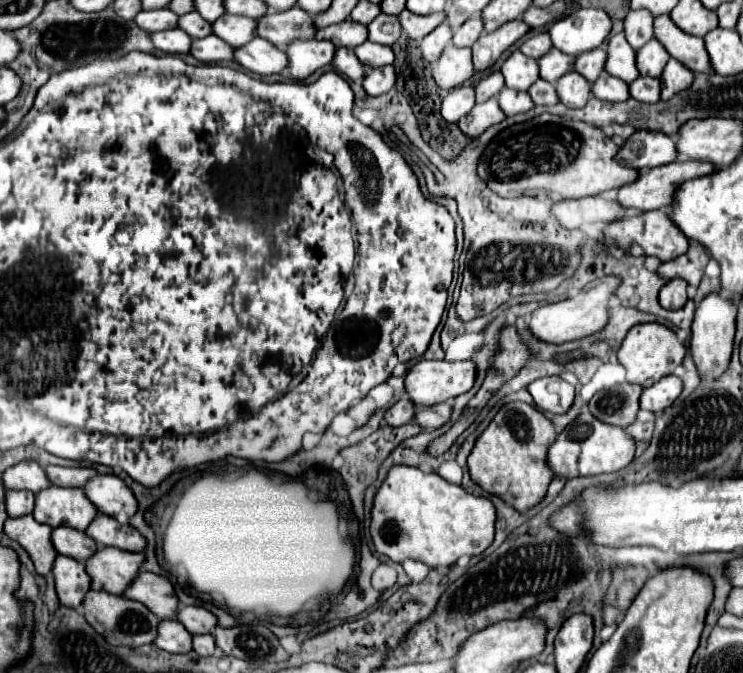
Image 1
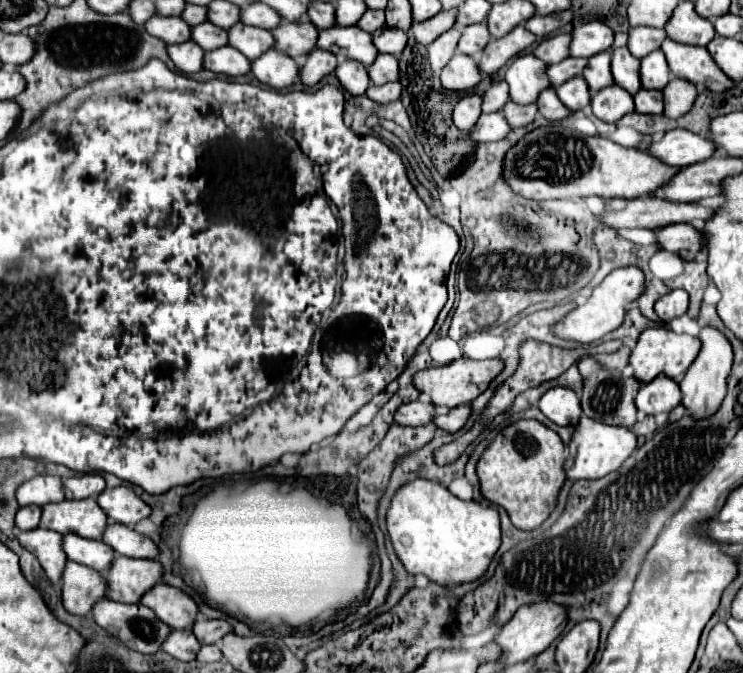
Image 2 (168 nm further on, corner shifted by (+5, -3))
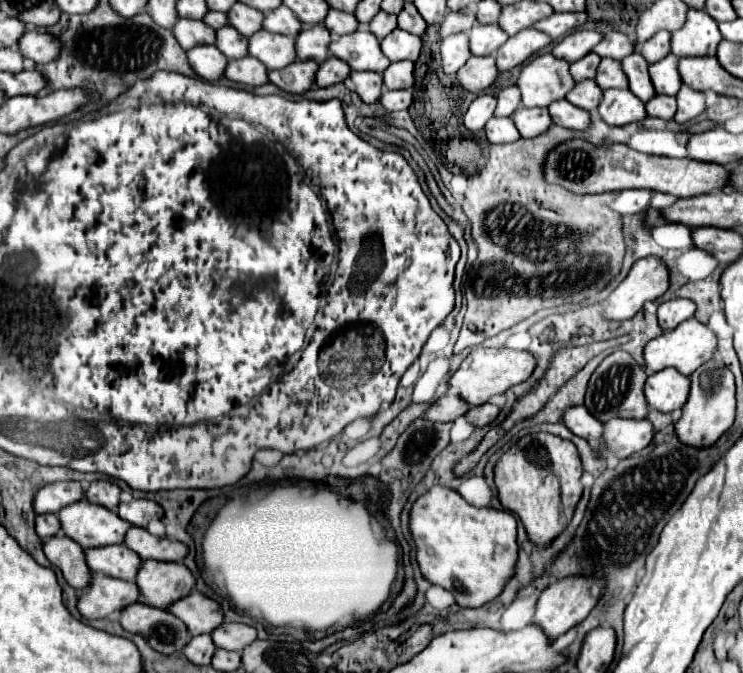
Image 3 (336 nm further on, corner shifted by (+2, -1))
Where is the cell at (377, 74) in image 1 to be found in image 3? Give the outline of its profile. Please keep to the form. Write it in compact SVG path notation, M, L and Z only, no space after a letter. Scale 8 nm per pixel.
M383 90L379 102L387 112L393 110L407 110L409 104L413 100L413 92L411 90Z

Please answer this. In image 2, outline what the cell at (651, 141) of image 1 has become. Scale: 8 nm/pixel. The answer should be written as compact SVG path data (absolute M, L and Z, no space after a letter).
M676 128L666 132L662 138L656 138L648 152L670 166L682 168L694 162L704 162L716 150L714 150L714 142L710 142L708 138Z

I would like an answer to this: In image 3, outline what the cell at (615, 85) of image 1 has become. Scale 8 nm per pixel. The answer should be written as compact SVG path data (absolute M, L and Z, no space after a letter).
M605 90L599 104L599 114L609 126L625 126L629 122L639 122L647 116L645 104L637 100L629 90Z

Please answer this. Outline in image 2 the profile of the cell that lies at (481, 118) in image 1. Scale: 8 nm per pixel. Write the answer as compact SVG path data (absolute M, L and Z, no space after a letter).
M494 112L494 114L482 114L480 120L476 122L476 126L470 130L470 138L474 142L498 142L502 138L506 138L506 134L512 128L508 126L506 118L502 112Z

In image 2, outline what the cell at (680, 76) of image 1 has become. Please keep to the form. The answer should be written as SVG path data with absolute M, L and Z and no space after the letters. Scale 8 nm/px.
M672 78L662 92L664 92L664 116L668 118L680 118L682 114L688 114L690 106L698 96L696 86L680 78Z

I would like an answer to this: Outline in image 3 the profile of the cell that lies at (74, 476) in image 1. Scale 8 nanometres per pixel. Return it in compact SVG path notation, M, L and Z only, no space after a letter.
M95 480L85 490L85 500L93 504L101 504L105 508L115 508L119 504L119 486L109 480Z

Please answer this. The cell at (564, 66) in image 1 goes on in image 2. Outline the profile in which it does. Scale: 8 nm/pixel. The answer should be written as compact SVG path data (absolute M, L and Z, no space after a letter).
M566 58L558 64L548 66L548 78L550 78L552 88L556 88L558 84L562 84L574 76L580 76L582 70L586 68L586 62L588 62L588 58Z

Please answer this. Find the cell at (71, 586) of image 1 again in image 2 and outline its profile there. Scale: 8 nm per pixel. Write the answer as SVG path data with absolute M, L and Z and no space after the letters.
M66 562L62 574L62 602L70 614L86 616L94 604L104 598L106 580L100 572L76 562Z

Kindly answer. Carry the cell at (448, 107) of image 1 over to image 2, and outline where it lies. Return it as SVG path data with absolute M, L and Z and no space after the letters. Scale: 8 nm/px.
M470 94L470 96L464 96L456 108L454 108L454 124L458 126L458 130L464 130L464 132L470 132L474 128L474 124L478 122L482 114L482 96L478 94Z

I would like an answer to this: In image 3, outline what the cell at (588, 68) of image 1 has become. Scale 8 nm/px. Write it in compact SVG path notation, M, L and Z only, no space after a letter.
M603 58L597 68L597 84L601 90L607 88L627 88L625 72L621 72L621 64L611 58Z

